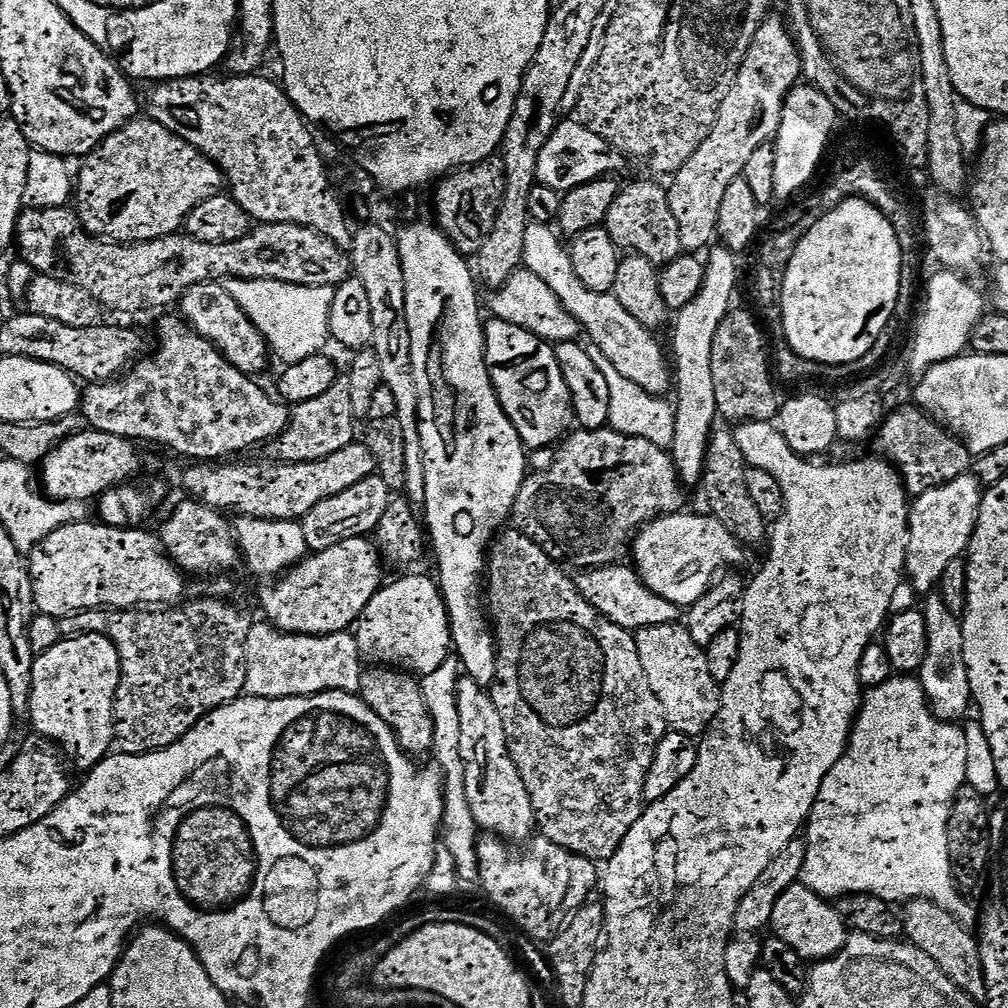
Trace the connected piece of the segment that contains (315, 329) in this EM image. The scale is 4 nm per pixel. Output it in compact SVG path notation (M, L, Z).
M230 280L227 281L228 292L238 302L238 306L250 317L264 339L268 341L269 349L285 365L297 364L311 356L321 355L324 348L330 344L328 334L328 315L332 305L332 288L307 288L301 284L283 284L277 280Z

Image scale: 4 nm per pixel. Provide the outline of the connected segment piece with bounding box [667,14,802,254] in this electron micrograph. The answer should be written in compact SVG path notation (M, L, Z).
M776 14L769 15L758 26L754 42L750 42L746 58L742 58L742 66L720 104L708 137L671 177L672 184L667 185L670 210L674 218L678 218L678 234L685 253L699 253L699 248L707 249L717 239L718 210L722 207L726 186L741 179L754 150L775 137L780 128L784 99L797 87L801 76L800 49L787 23Z

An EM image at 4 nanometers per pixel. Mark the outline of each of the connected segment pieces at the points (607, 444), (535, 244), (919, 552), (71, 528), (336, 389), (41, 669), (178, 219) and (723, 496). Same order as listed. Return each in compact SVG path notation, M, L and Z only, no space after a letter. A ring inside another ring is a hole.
M605 426L603 428L573 431L571 434L563 437L562 443L556 449L558 449L556 457L553 458L552 465L545 472L534 473L535 471L533 471L531 474L525 475L524 484L518 490L518 496L513 502L510 520L521 532L528 535L535 544L542 546L542 550L546 550L546 554L557 562L569 560L570 563L577 564L577 569L580 570L586 568L606 568L615 565L619 561L616 559L620 556L620 547L623 546L627 538L629 541L629 538L637 529L647 524L648 521L656 519L657 516L671 516L673 512L681 511L685 507L685 489L677 477L677 471L672 463L671 455L665 449L654 446L654 442L646 442L646 438L627 436L621 432L614 431L610 426Z
M529 223L523 267L538 274L538 278L542 278L542 282L554 290L565 310L579 322L583 335L592 339L591 347L597 353L600 351L599 355L608 360L610 366L622 374L622 378L630 378L634 386L642 386L642 390L651 396L667 393L667 388L668 391L670 388L670 360L665 349L664 352L660 349L659 342L652 337L655 335L646 326L642 326L638 318L633 318L626 314L626 310L622 310L622 302L618 302L616 295L612 292L592 292L582 286L582 278L574 274L571 251L565 245L564 248L560 245L561 237L552 231L549 225Z
M965 474L946 482L942 486L921 492L911 501L908 510L908 549L904 558L904 570L907 583L912 583L914 591L924 592L923 594L931 593L933 591L932 584L938 583L943 578L944 571L959 556L961 559L965 555L968 543L972 539L972 531L976 528L981 495L982 485L980 481L971 474Z
M103 522L63 524L51 532L27 557L28 572L32 575L35 611L63 618L91 608L140 608L141 606L172 606L183 601L185 573L176 567L164 545L155 535L139 532L139 527L112 528Z
M337 378L334 386L326 390L318 398L310 398L310 402L302 402L291 409L288 425L278 437L281 461L297 464L298 462L314 462L326 458L330 454L338 454L346 446L354 443L352 436L356 432L358 419L350 404L350 386L347 379Z
M85 632L83 636L61 638L56 645L36 656L27 719L32 719L32 724L36 727L33 729L47 740L53 740L71 763L73 760L83 770L90 770L113 751L116 735L116 691L121 679L120 655L108 636Z
M147 118L129 120L123 128L118 129L114 134L110 134L95 150L83 157L81 164L84 165L80 168L80 176L78 172L74 180L74 211L80 217L80 225L89 234L99 236L101 240L110 240L114 244L144 244L147 240L157 240L163 236L179 233L185 227L188 215L194 210L194 206L206 202L206 198L214 198L221 195L226 188L224 173L212 160L206 158L198 150L194 150L194 146L190 146L190 142L178 138L178 134L166 130L158 122Z
M715 429L709 437L704 460L704 470L700 483L702 496L706 500L707 513L722 523L722 526L734 534L737 541L745 546L756 542L763 543L768 534L768 522L762 518L758 506L750 498L745 480L744 455L738 450L735 435L729 431Z

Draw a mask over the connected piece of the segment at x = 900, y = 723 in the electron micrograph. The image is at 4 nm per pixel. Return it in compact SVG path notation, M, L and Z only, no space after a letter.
M896 674L892 679L882 682L882 686L867 689L863 693L860 711L856 714L856 722L852 726L852 734L848 738L848 744L844 748L842 758L834 762L834 766L826 774L822 786L816 795L816 801L812 812L806 821L806 843L804 845L804 861L800 871L799 883L805 884L811 892L817 892L825 898L839 898L842 896L857 896L863 892L869 892L871 896L877 896L889 902L907 902L909 900L929 900L954 918L958 926L962 926L968 932L977 931L978 912L967 904L965 893L957 888L952 871L950 870L950 850L946 838L946 826L950 818L952 803L956 800L958 790L965 787L966 772L966 733L959 723L938 720L931 708L928 707L928 699L924 693L919 679L912 674Z

